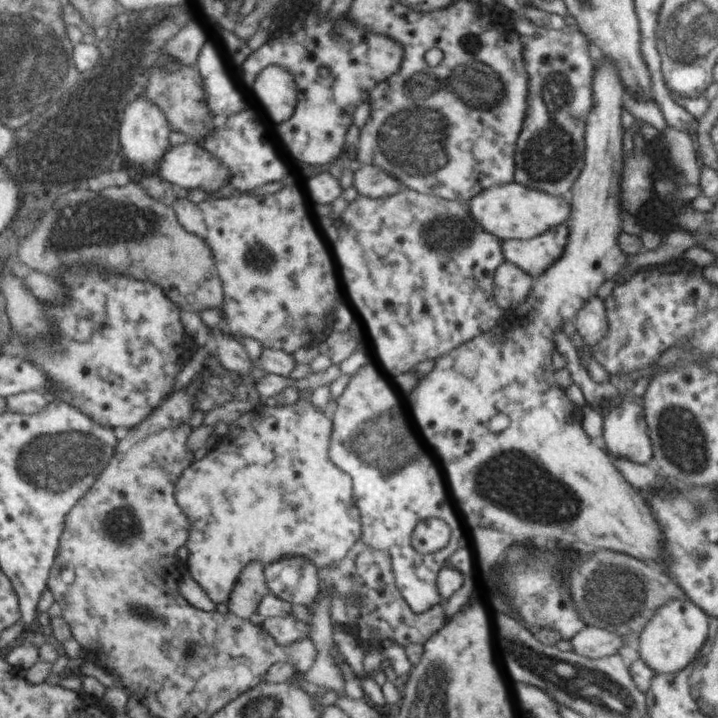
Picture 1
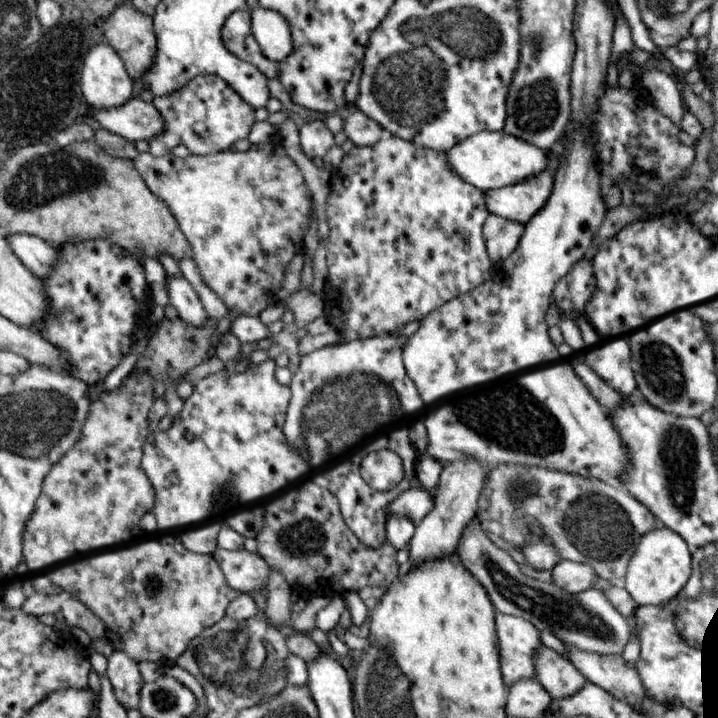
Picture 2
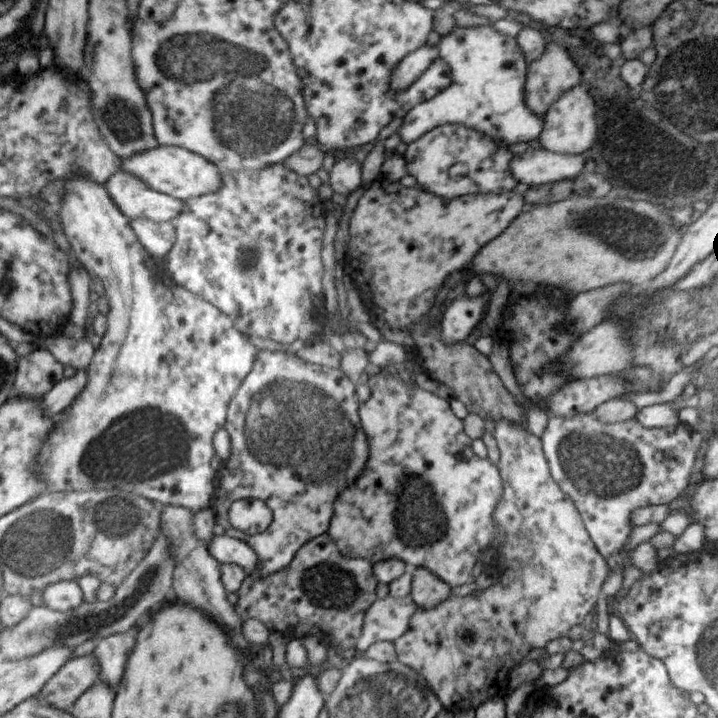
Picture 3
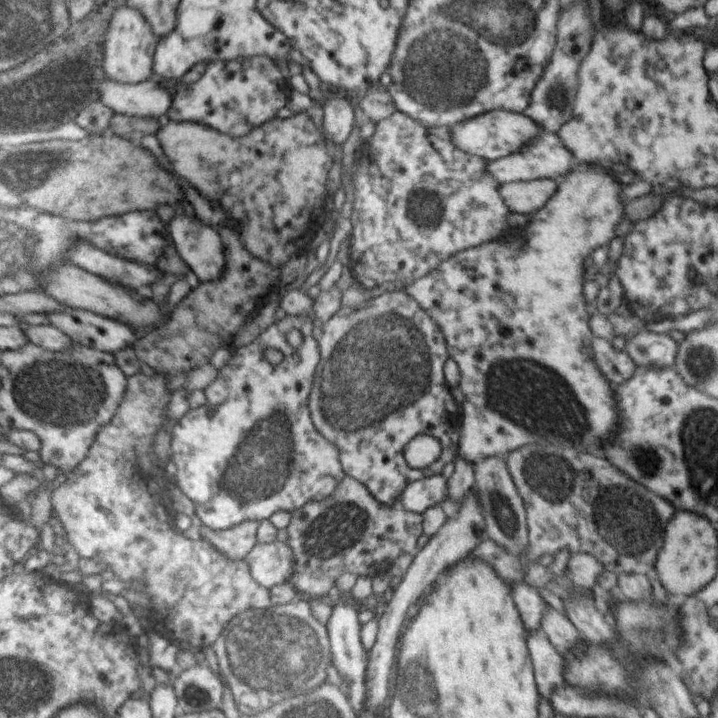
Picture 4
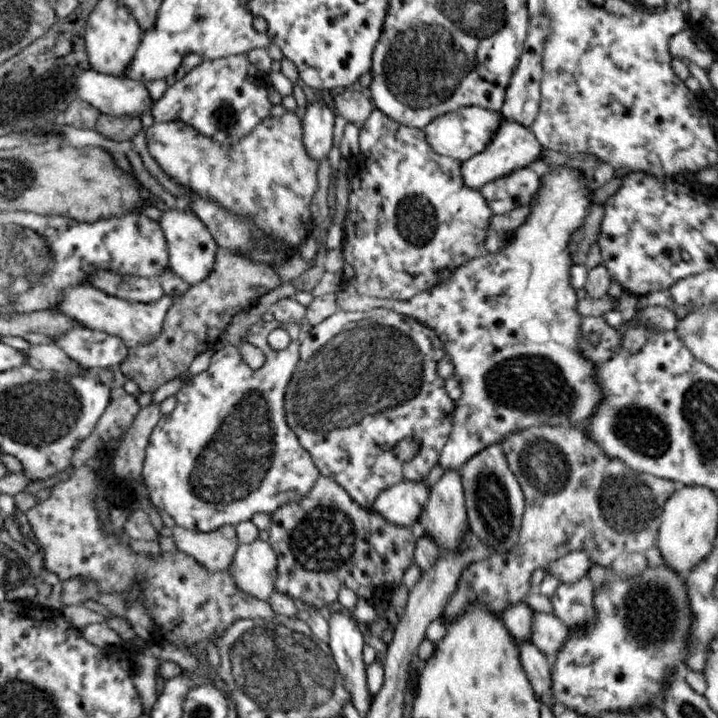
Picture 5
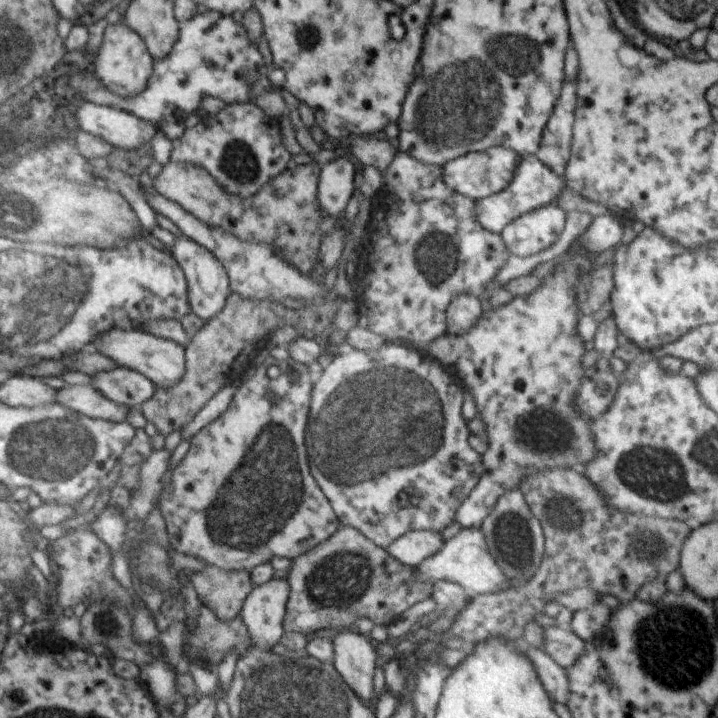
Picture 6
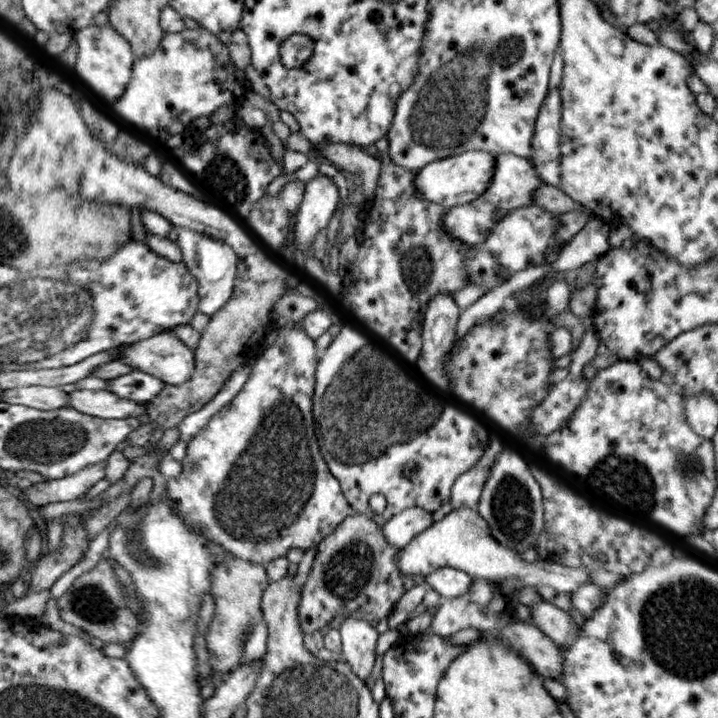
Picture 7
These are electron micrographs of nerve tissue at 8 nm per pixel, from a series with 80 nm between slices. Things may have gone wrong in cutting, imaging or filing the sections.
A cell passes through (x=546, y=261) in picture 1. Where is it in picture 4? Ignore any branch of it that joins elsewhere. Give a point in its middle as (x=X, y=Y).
(x=547, y=157)

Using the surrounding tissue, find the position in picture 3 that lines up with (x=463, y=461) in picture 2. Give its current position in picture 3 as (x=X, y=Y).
(x=172, y=500)

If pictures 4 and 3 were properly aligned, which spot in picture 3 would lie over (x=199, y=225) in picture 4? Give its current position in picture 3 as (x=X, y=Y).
(x=469, y=284)

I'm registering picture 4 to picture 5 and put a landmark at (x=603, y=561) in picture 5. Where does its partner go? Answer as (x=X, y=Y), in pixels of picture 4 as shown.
(x=603, y=569)

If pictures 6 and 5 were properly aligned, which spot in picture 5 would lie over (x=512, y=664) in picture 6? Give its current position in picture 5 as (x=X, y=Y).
(x=489, y=653)

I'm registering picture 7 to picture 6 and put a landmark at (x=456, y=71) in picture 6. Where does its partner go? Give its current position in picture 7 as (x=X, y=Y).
(x=445, y=72)

